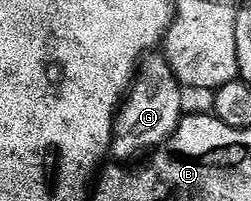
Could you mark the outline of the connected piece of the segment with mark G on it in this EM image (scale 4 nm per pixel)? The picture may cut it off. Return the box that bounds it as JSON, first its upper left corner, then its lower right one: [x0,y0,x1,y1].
[111,53,184,164]

